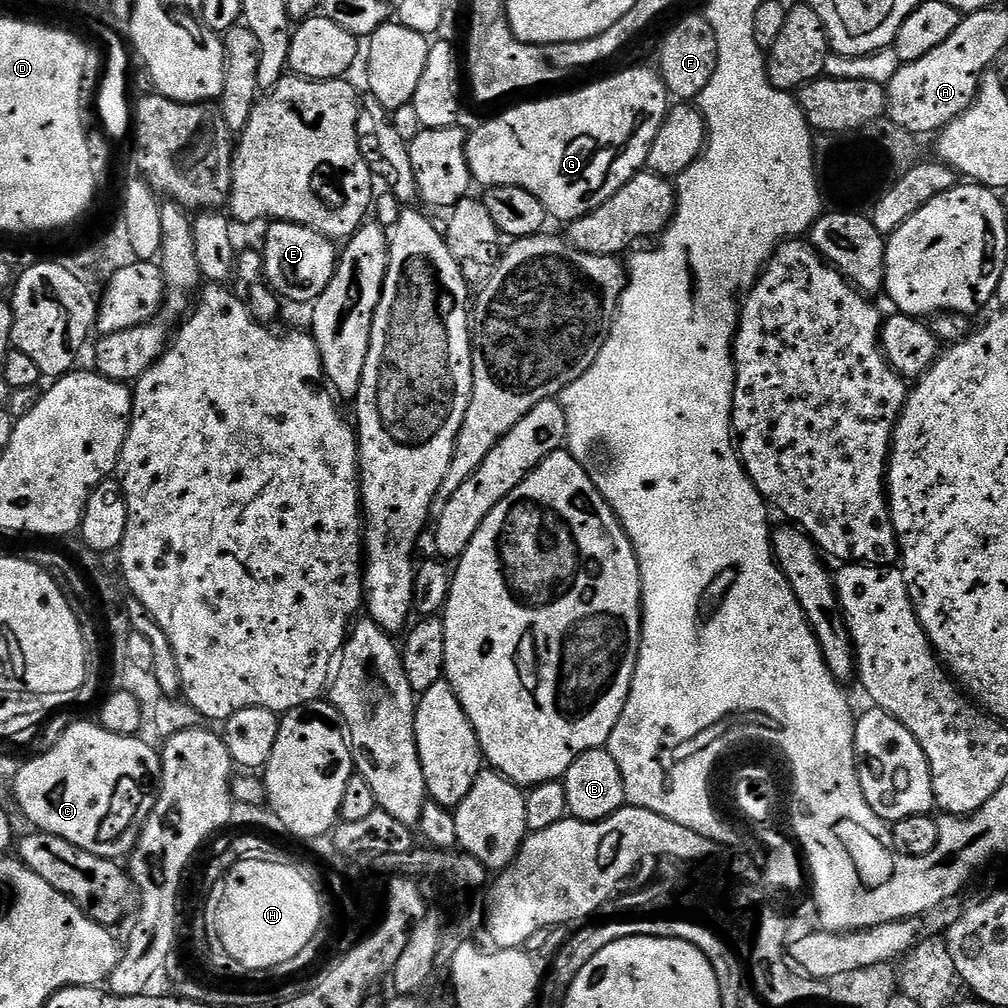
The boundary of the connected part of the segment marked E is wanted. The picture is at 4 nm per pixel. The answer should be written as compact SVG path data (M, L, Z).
M272 222L267 228L262 255L264 273L268 283L272 285L272 291L285 301L293 300L296 304L311 305L322 294L322 290L330 286L330 278L334 278L338 259L337 245L327 236L304 228L301 224Z

